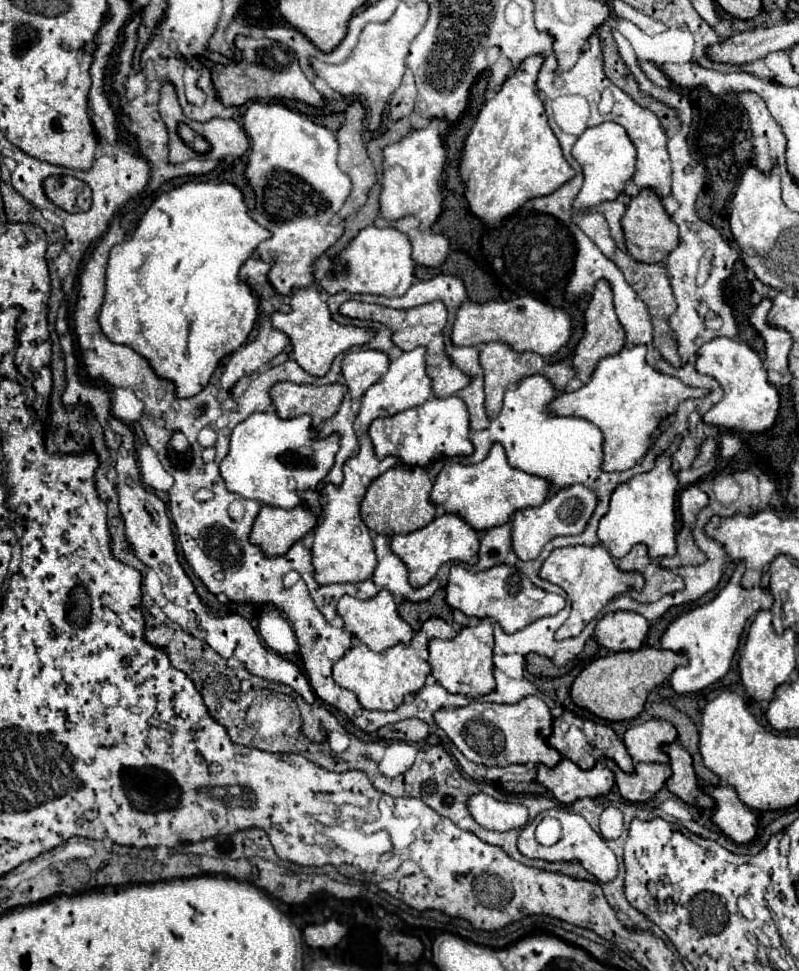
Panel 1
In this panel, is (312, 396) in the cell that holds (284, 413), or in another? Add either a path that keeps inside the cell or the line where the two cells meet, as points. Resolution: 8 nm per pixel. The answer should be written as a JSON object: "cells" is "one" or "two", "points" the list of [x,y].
{"cells":"one","points":[[300,391]]}

